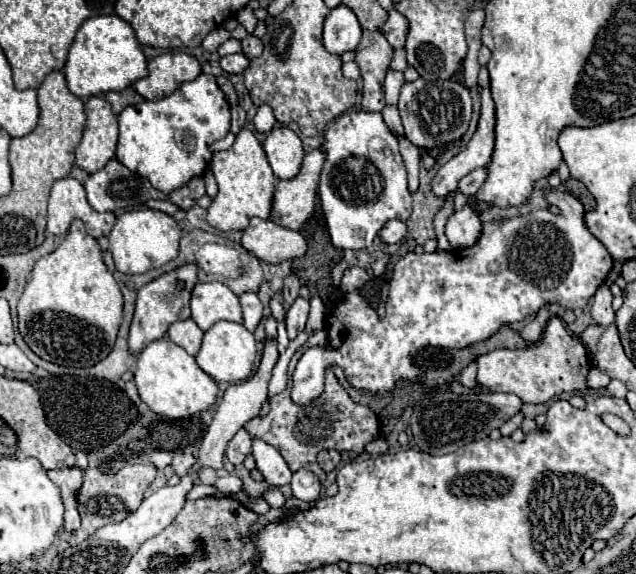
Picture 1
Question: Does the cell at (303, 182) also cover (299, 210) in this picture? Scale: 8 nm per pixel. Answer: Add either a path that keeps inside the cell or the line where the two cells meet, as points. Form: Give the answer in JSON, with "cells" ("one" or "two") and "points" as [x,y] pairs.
{"cells":"one","points":[[300,196]]}

